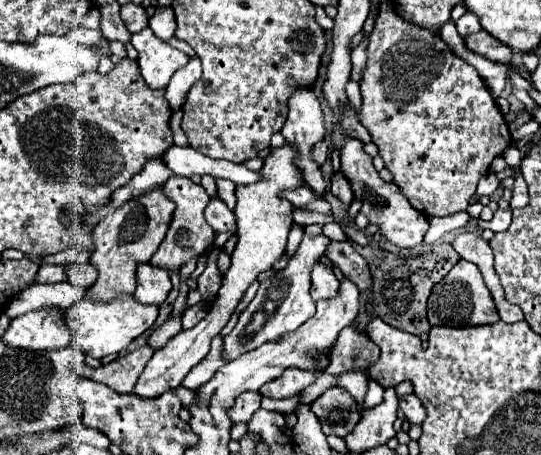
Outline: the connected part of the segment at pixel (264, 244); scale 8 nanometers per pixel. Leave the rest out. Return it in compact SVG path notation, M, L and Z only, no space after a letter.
M286 141L282 147L274 147L270 151L270 155L264 159L262 169L258 171L260 179L256 183L236 187L238 203L236 203L234 215L236 215L236 223L238 223L238 243L232 253L230 269L224 275L222 287L220 287L216 299L212 301L208 315L196 327L182 331L180 335L176 335L172 341L168 341L162 349L158 349L154 353L154 357L148 361L144 373L140 375L140 379L134 387L136 395L156 397L156 395L162 395L162 393L178 387L182 383L182 379L188 375L188 371L206 357L206 353L210 351L210 341L226 327L232 313L236 311L236 305L246 295L246 289L256 281L256 277L262 271L272 269L274 263L284 255L286 239L288 239L290 227L294 223L292 221L294 205L288 199L284 199L282 193L296 191L298 187L304 185L304 173L296 165L296 157L298 157L296 147L292 147L292 143Z

